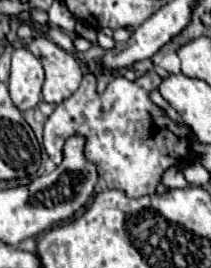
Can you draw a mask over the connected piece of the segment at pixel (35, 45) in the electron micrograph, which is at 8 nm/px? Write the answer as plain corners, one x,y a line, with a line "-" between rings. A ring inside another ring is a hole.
37,36
27,46
43,62
45,68
45,84
43,84
45,102
59,104
67,96
71,96
75,88
79,88
83,72
73,54
65,52
47,36

